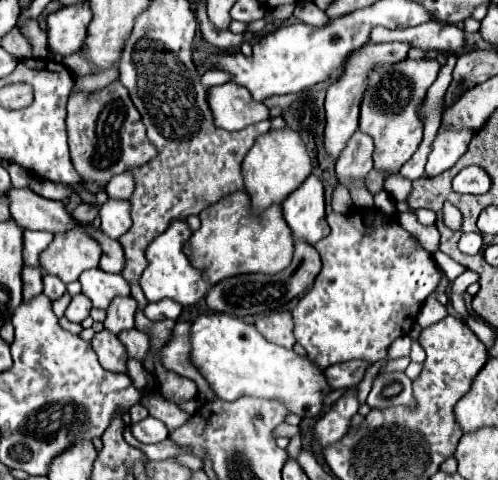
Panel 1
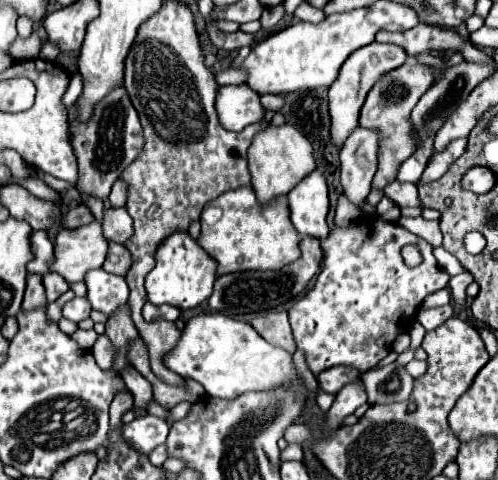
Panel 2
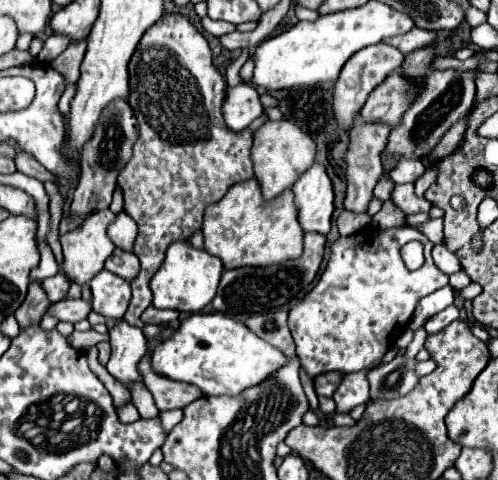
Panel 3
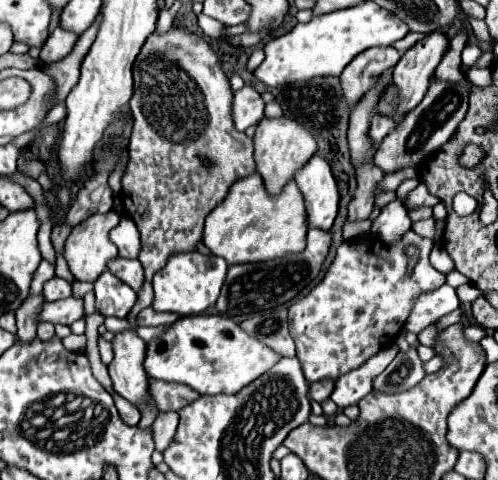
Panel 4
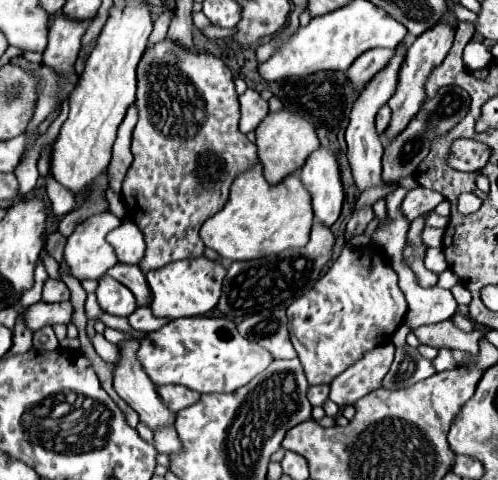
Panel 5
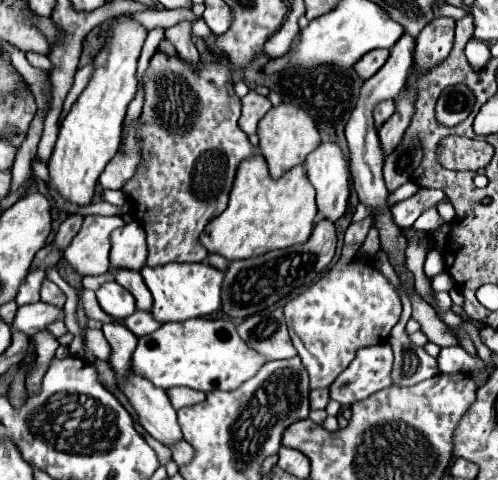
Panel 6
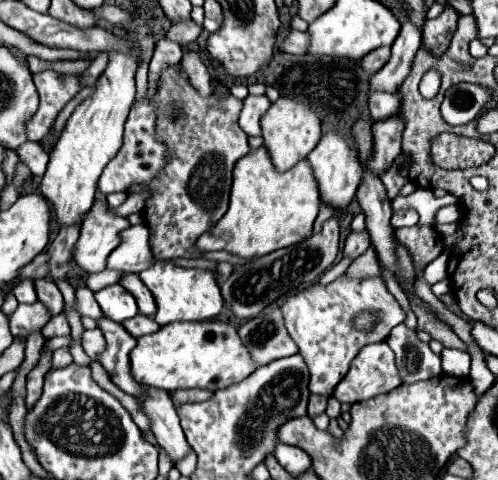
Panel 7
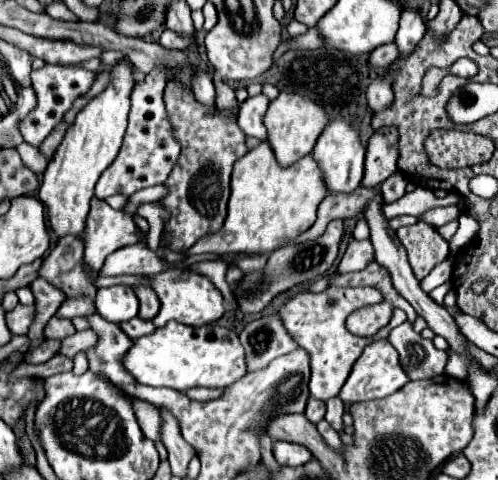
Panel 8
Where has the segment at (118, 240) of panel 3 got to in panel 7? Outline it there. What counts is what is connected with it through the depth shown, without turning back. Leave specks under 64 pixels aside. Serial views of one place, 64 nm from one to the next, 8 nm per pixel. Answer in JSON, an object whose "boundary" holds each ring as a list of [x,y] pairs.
{"boundary":[[[144,224],[130,226],[122,232],[120,246],[108,256],[110,270],[118,270],[122,274],[140,274],[142,270],[148,270],[154,266],[154,256],[148,242],[148,228]]]}

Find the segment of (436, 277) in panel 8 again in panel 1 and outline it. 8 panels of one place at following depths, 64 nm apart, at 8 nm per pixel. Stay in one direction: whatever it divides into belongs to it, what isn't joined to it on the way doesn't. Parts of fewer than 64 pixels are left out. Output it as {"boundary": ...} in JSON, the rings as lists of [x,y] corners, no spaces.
{"boundary":[[[434,252],[432,254],[434,256],[434,260],[436,260],[436,264],[440,266],[440,270],[448,276],[448,280],[454,280],[456,276],[460,276],[466,268],[464,266],[460,266],[456,260],[452,260],[452,258],[448,258],[448,254],[444,254],[444,252]]]}

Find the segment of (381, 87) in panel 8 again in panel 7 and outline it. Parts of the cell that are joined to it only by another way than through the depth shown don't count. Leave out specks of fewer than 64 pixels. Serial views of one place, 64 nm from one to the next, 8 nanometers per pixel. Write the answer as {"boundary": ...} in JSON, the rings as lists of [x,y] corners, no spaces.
{"boundary":[[[372,90],[368,96],[368,108],[370,108],[372,120],[380,120],[380,116],[392,116],[392,112],[396,112],[398,102],[400,102],[398,94]]]}

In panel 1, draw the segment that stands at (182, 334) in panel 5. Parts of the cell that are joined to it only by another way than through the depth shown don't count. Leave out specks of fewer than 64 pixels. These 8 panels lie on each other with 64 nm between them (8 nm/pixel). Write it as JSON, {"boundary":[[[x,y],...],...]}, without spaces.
{"boundary":[[[202,314],[190,326],[190,362],[206,378],[210,388],[220,400],[236,400],[240,396],[276,398],[288,404],[288,410],[300,418],[316,416],[322,410],[322,398],[332,392],[326,384],[322,370],[308,358],[296,356],[294,350],[280,348],[240,318],[228,314]]]}

